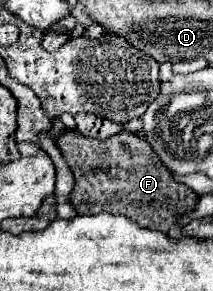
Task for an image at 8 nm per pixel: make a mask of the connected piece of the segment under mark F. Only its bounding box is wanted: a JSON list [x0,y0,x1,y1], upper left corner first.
[57,132,197,234]

